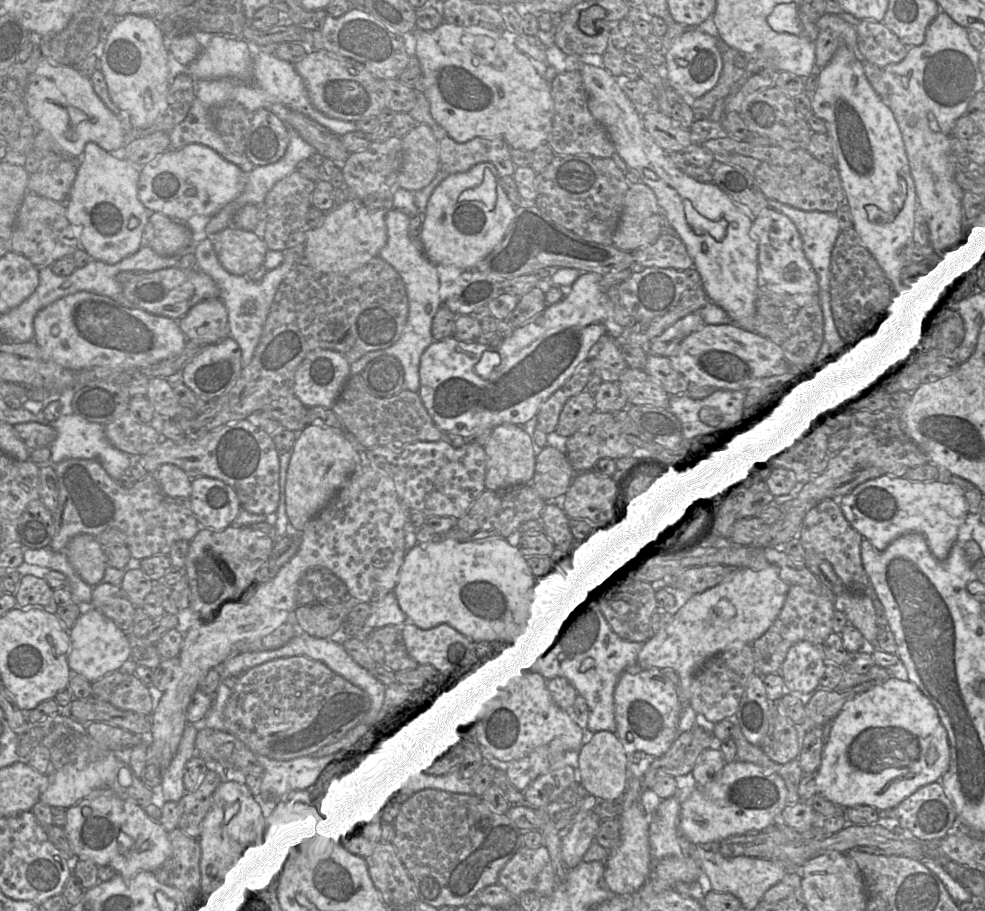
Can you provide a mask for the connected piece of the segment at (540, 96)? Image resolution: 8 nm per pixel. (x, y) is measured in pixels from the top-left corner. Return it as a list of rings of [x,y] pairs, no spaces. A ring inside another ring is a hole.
[[[446,21],[440,24],[436,29],[431,30],[431,31],[422,30],[416,27],[412,31],[412,34],[414,35],[414,41],[415,41],[415,55],[417,56],[421,64],[422,76],[424,76],[424,78],[427,81],[426,97],[429,101],[431,115],[434,118],[434,120],[443,128],[443,130],[446,132],[446,135],[448,135],[451,139],[453,139],[455,142],[458,142],[458,143],[465,143],[475,137],[482,137],[482,138],[487,138],[487,139],[502,138],[511,148],[526,150],[526,151],[534,151],[539,145],[546,143],[546,140],[552,128],[552,116],[553,116],[553,111],[554,111],[554,102],[553,102],[552,95],[551,95],[551,82],[548,82],[545,78],[543,78],[537,72],[537,70],[533,66],[529,57],[526,56],[524,53],[522,53],[516,47],[516,45],[514,44],[515,37],[513,37],[513,35],[510,34],[509,32],[505,32],[505,24],[504,24],[504,33],[502,34],[493,32],[481,26],[457,26]]]

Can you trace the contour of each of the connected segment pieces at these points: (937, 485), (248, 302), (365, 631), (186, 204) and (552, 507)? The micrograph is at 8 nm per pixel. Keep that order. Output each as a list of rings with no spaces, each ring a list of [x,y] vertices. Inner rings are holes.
[[[890,475],[859,484],[838,502],[852,528],[878,551],[884,551],[892,541],[904,534],[918,533],[924,536],[930,552],[938,560],[948,557],[968,513],[963,493],[951,482],[918,482]]]
[[[208,236],[194,245],[193,253],[198,262],[198,269],[210,276],[217,284],[220,290],[220,299],[228,310],[229,336],[231,336],[240,347],[242,369],[252,360],[275,293],[287,273],[299,262],[301,248],[302,247],[294,247],[285,250],[283,252],[284,259],[278,267],[267,270],[259,282],[252,282],[247,279],[246,276],[234,275],[224,269],[215,253],[212,240],[208,238]]]
[[[394,591],[389,592],[383,599],[371,605],[372,612],[366,619],[365,626],[354,638],[364,642],[374,629],[387,625],[402,626],[406,624],[407,616],[400,609]]]
[[[198,143],[188,144],[178,150],[169,149],[140,168],[138,197],[151,212],[162,213],[174,220],[186,223],[196,215],[213,217],[244,190],[246,176],[237,165],[225,160],[215,150]]]
[[[546,503],[540,519],[544,525],[546,536],[555,547],[572,554],[576,540],[571,533],[570,518],[564,510],[556,504]]]

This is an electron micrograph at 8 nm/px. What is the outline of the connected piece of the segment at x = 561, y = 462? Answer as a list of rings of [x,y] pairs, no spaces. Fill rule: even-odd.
[[[547,446],[536,455],[531,485],[544,501],[549,501],[566,494],[576,474],[565,452]]]

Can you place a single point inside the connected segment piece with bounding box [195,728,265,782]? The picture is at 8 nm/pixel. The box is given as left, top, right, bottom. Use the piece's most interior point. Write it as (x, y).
(221, 750)

